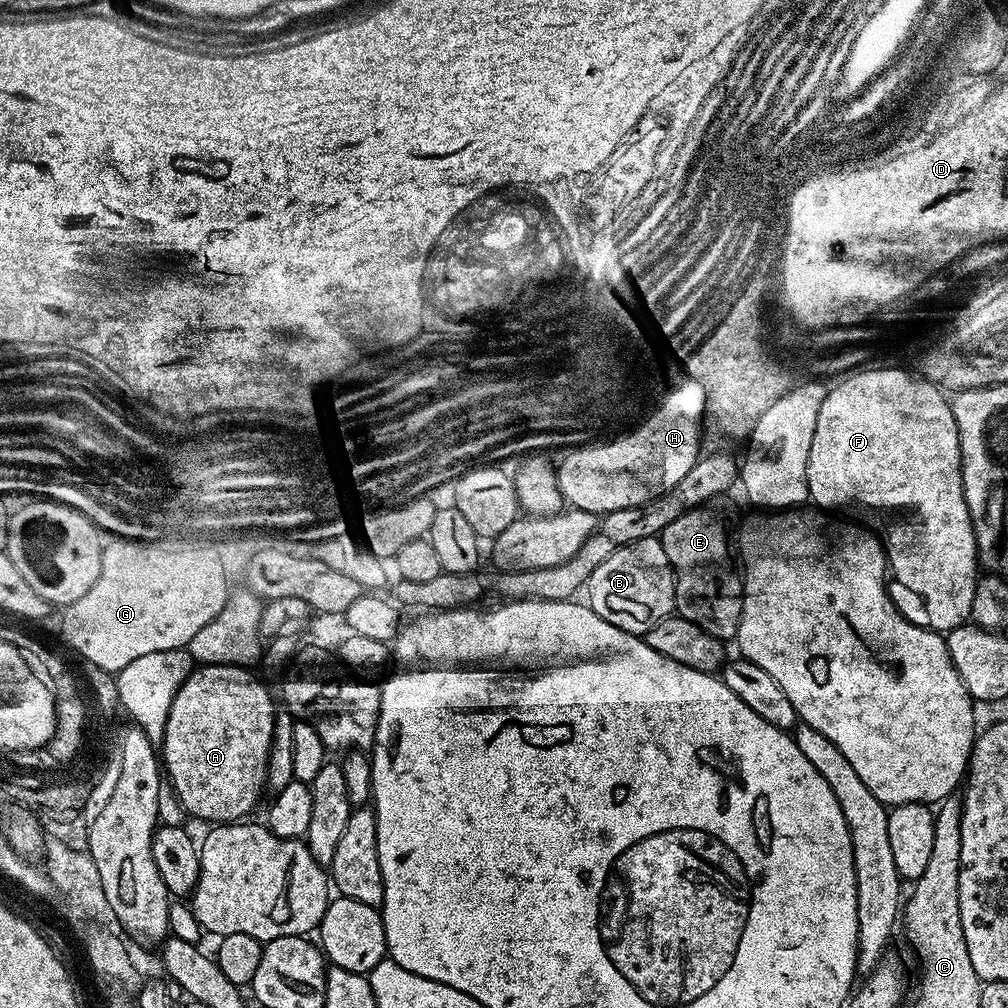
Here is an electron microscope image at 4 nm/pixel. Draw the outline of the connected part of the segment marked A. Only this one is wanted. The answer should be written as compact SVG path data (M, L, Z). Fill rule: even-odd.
M206 664L193 670L185 678L185 682L177 694L174 695L169 717L166 718L164 741L162 743L162 768L171 783L173 791L176 793L177 799L180 800L182 808L189 817L197 816L200 820L212 820L208 822L243 821L247 817L244 815L259 802L260 791L265 791L268 778L268 755L272 749L272 731L274 730L278 708L277 705L272 705L272 696L264 689L263 682L255 680L248 671L247 667L238 664Z

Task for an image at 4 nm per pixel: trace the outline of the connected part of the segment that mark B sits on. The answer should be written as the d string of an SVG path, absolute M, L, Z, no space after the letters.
M637 536L634 542L614 550L614 554L590 574L587 592L586 603L598 618L606 618L606 622L635 636L643 637L645 632L658 626L662 618L673 615L676 612L676 574L670 558L666 558L660 537Z

